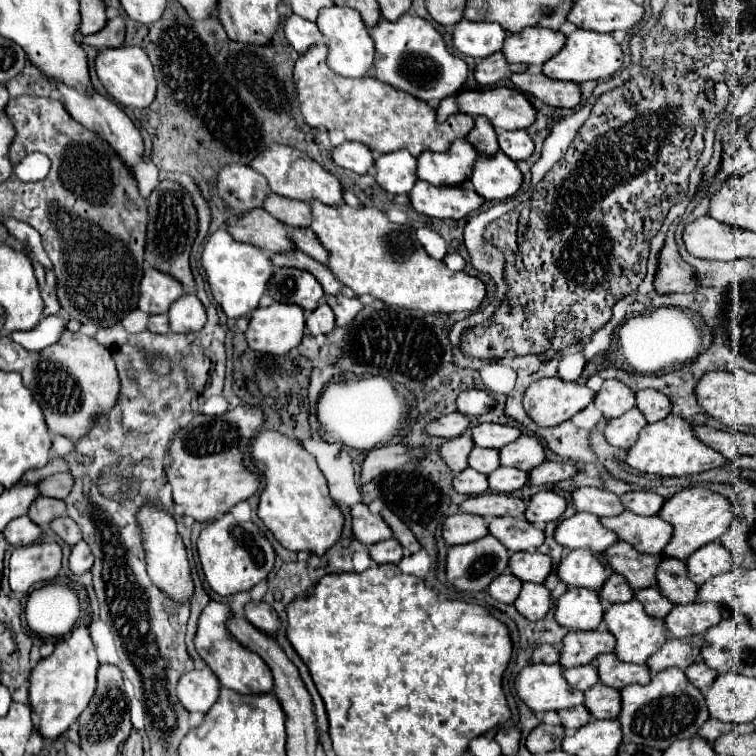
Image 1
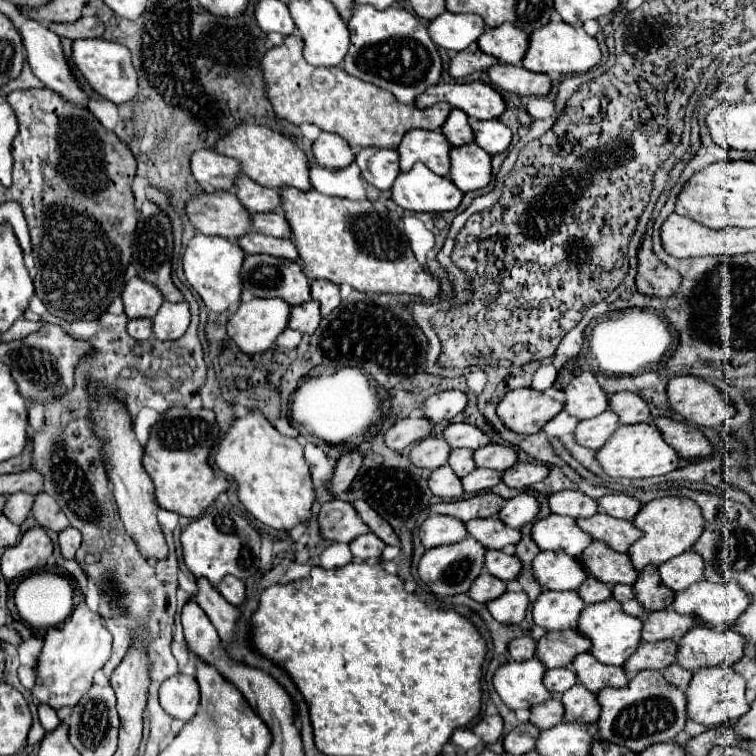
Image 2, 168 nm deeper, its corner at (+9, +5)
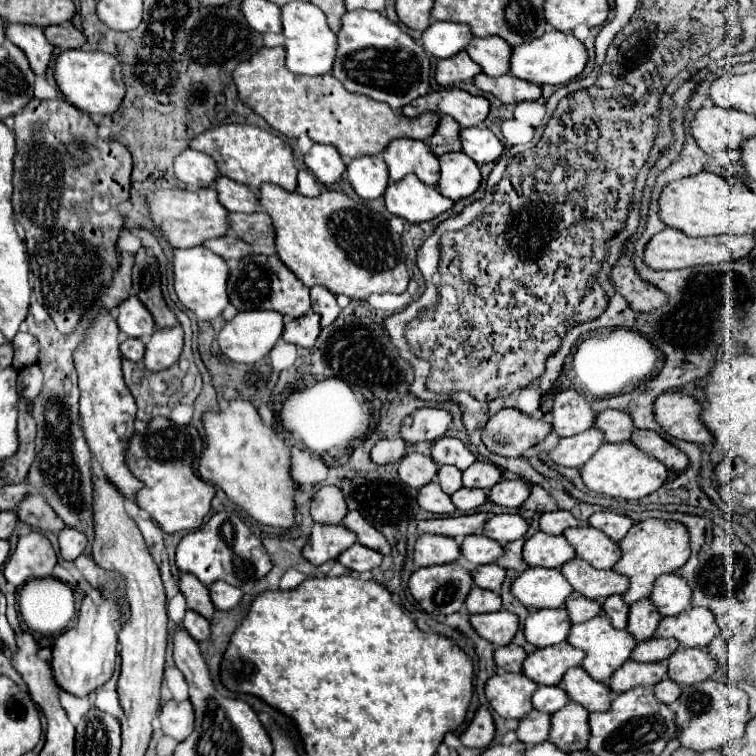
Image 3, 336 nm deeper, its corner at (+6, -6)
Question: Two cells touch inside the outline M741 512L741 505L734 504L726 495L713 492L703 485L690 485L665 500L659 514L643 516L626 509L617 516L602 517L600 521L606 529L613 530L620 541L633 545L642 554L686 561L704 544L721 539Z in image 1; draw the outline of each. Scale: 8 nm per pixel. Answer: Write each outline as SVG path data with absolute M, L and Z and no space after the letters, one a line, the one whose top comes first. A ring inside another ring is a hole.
M703 485L685 487L665 500L665 504L659 512L660 518L674 526L673 538L664 548L664 557L686 561L693 552L699 550L704 544L721 539L726 530L729 530L730 526L733 525L734 519L741 515L741 512L741 505L734 504L724 494L713 492Z
M624 510L612 517L600 518L601 525L613 530L620 541L633 545L642 554L664 557L664 548L673 538L674 526L659 517L635 514Z

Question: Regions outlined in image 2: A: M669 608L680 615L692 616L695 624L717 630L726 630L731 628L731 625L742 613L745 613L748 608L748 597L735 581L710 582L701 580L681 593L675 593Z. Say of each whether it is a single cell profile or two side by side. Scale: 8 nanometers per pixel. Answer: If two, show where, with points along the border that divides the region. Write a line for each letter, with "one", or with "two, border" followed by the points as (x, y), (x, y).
A: one

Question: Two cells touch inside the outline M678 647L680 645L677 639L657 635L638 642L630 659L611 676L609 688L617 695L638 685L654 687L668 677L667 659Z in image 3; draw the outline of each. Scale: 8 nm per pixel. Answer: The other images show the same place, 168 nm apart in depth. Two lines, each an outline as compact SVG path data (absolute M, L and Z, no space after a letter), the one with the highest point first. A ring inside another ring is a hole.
M656 635L648 638L648 640L638 642L633 649L633 653L631 653L630 659L637 662L667 661L678 647L680 645L677 639L663 638Z
M629 659L614 672L608 683L614 695L617 695L638 685L654 687L666 677L668 677L667 661L637 662Z

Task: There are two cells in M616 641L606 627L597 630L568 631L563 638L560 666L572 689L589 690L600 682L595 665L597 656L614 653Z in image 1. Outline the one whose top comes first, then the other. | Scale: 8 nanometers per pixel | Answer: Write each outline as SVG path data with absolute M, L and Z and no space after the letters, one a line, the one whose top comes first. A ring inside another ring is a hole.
M606 627L597 630L568 631L563 638L560 666L573 668L595 663L597 656L614 653L616 641Z
M595 663L564 668L563 676L572 689L582 690L584 693L585 690L589 690L589 688L595 686L596 682L600 682Z

